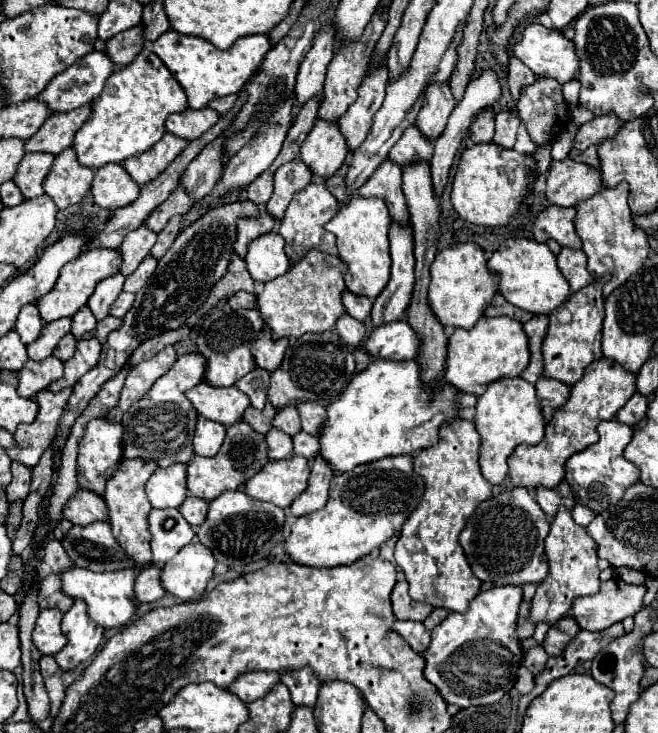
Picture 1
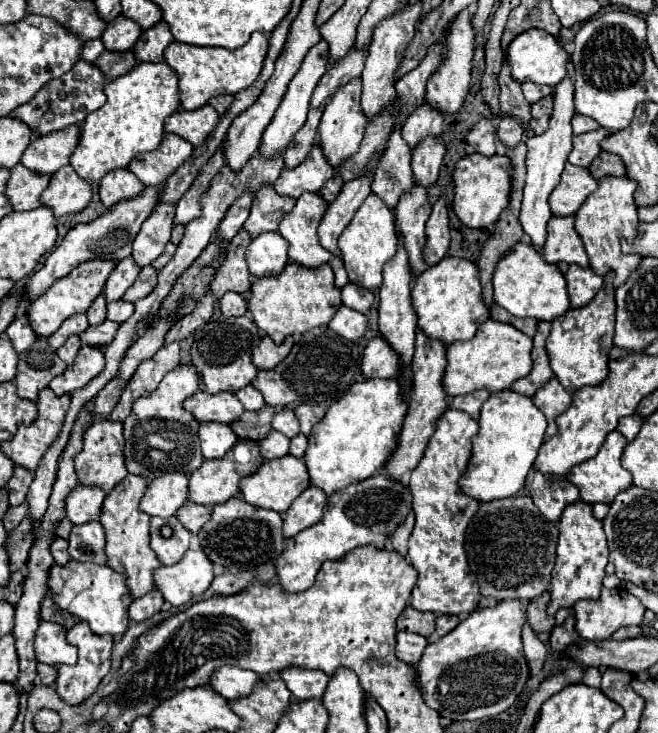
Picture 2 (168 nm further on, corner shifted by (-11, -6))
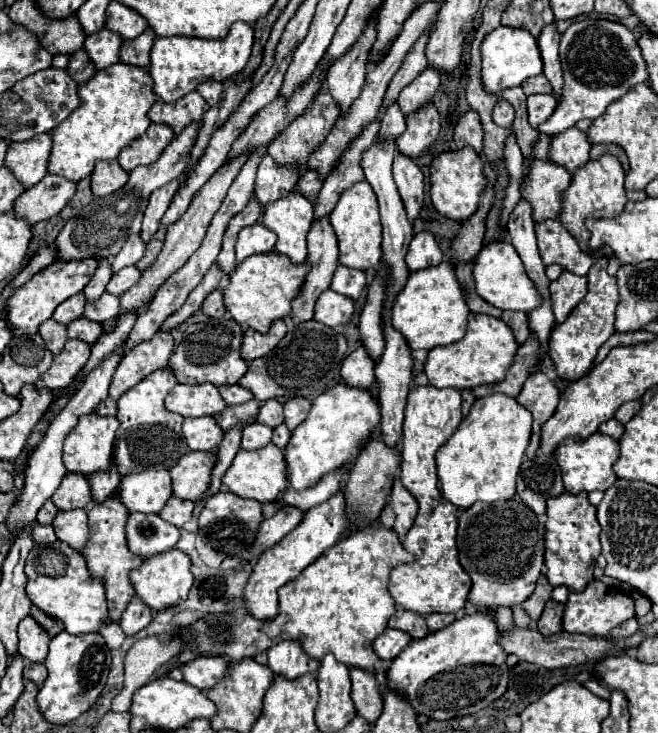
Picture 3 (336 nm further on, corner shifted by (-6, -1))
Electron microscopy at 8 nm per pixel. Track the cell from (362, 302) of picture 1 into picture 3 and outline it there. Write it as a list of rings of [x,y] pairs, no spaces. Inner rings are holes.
[[[338,266],[338,270],[334,272],[334,280],[330,284],[330,288],[342,296],[348,296],[352,300],[358,300],[362,290],[366,286],[366,276],[362,270],[350,270],[346,266]]]

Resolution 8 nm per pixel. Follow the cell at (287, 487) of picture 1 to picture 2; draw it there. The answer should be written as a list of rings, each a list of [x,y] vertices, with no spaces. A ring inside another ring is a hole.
[[[285,455],[283,459],[275,461],[263,461],[253,475],[247,475],[247,479],[241,481],[241,499],[261,507],[261,509],[275,509],[277,513],[285,513],[289,505],[309,487],[309,473],[303,463],[303,459],[297,459],[293,455]]]

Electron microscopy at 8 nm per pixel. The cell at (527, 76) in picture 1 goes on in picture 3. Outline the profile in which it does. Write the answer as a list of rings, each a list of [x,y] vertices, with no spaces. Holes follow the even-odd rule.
[[[544,74],[528,78],[526,82],[522,82],[522,90],[526,96],[530,96],[530,94],[552,94],[552,86],[546,82]]]

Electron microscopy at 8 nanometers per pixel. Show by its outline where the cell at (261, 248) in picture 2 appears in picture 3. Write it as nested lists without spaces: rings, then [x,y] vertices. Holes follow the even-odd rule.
[[[256,222],[240,230],[236,240],[236,260],[244,262],[252,254],[274,252],[274,246],[276,246],[276,234],[268,230],[264,224]]]

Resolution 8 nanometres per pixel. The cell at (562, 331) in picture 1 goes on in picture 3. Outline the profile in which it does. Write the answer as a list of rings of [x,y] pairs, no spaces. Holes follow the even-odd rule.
[[[596,258],[594,266],[586,276],[588,294],[568,314],[568,318],[562,324],[556,324],[552,328],[548,340],[548,356],[552,358],[560,380],[568,380],[568,382],[580,380],[594,366],[598,348],[614,334],[614,310],[618,304],[618,288],[616,288],[616,278],[608,274],[606,266],[608,266],[606,258]]]

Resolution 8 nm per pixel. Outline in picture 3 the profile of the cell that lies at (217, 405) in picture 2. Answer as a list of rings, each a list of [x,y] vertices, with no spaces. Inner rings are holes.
[[[176,384],[166,396],[164,404],[170,412],[178,412],[190,418],[214,416],[228,406],[220,396],[218,388],[214,388],[214,384],[198,384],[198,386]]]

